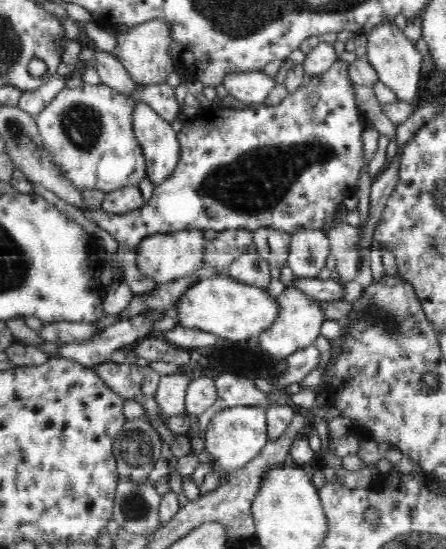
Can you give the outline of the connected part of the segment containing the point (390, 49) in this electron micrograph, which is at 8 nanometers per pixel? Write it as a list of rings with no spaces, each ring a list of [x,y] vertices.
[[[394,21],[369,29],[365,59],[377,70],[380,81],[395,93],[399,101],[412,102],[415,99],[421,79],[423,56]]]

